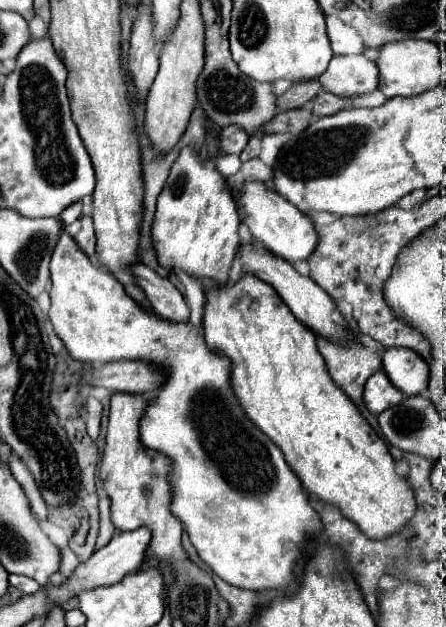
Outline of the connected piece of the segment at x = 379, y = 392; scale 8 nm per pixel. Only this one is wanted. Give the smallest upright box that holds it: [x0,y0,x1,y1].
[364,371,404,415]

